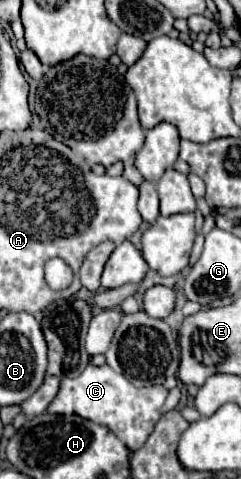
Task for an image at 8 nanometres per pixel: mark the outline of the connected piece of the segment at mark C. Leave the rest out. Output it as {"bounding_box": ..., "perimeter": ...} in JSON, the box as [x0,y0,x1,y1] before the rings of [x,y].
{"bounding_box":[49,364,167,452],"perimeter":[[[89,364],[77,378],[63,378],[61,388],[53,402],[49,404],[51,414],[77,414],[85,420],[95,424],[107,426],[131,452],[139,450],[149,434],[153,432],[155,424],[163,416],[163,404],[167,398],[167,390],[159,386],[149,388],[135,388],[127,378],[105,366]]]}

